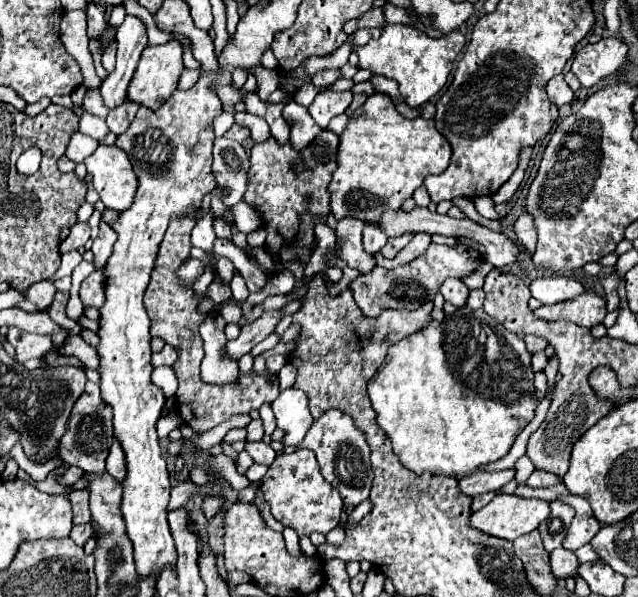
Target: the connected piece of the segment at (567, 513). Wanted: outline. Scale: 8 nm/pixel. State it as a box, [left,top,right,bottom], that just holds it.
[538,501,574,551]

